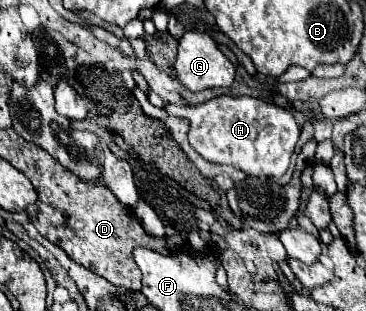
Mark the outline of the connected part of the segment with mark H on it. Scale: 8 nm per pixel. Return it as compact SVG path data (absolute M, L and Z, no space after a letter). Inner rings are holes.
M218 96L200 106L168 104L164 110L170 116L190 120L188 140L200 156L216 164L234 166L248 176L284 176L300 136L300 128L290 108L280 108L252 96Z

